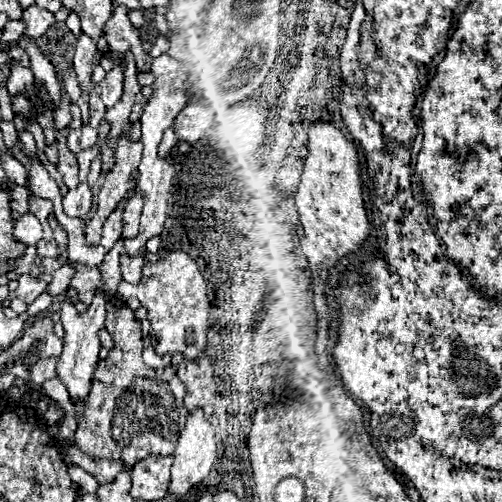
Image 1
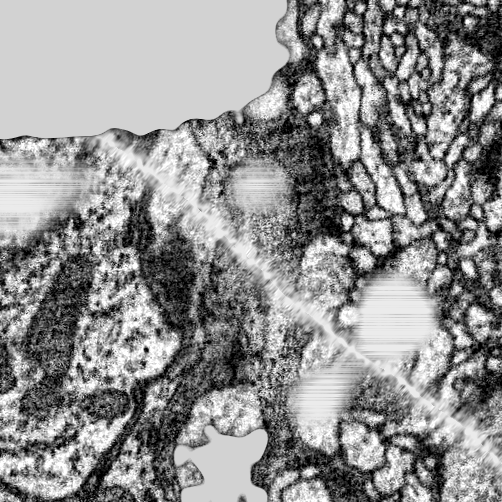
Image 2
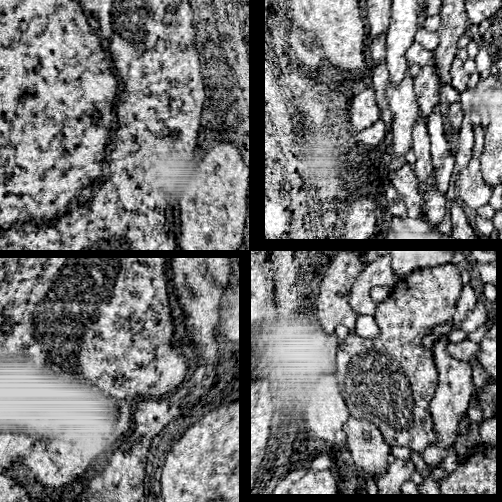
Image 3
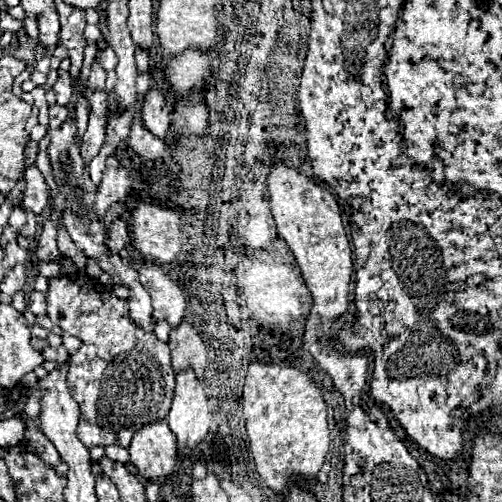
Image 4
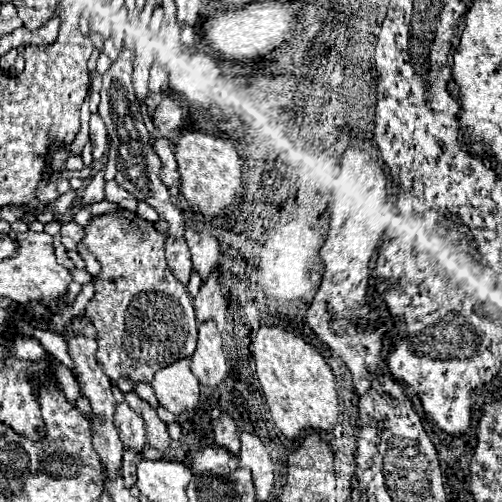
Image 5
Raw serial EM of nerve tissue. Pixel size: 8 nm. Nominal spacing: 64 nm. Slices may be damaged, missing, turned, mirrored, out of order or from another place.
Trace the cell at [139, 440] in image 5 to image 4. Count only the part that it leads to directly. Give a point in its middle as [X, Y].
[107, 495]

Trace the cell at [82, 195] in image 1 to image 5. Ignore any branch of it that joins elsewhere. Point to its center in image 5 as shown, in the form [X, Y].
[98, 136]

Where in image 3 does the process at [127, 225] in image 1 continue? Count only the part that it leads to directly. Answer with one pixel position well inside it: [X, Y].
[403, 180]

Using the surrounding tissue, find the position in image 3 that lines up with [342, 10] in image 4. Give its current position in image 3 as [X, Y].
[150, 13]

